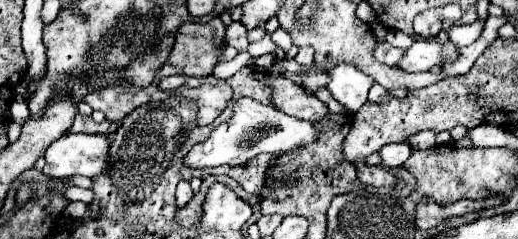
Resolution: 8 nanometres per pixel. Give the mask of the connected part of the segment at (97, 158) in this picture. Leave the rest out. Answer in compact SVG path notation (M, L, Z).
M64 133L56 141L52 141L46 149L46 165L42 173L52 178L72 177L72 175L84 175L84 177L96 177L106 169L106 157L108 157L108 139L104 135L84 135L84 133Z

